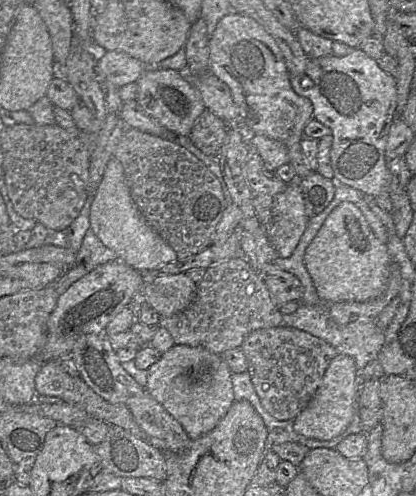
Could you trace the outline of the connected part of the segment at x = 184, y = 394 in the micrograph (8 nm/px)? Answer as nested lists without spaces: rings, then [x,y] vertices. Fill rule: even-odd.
[[[174,345],[147,370],[146,391],[184,428],[192,439],[213,430],[234,403],[232,372],[221,354],[202,347]],[[190,370],[210,372],[207,384],[191,384]]]

